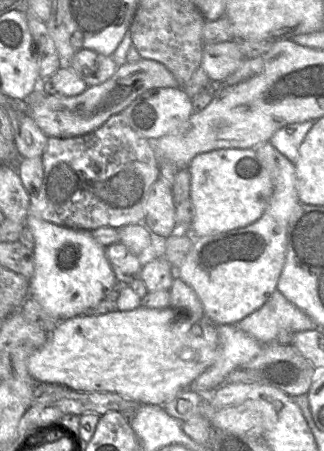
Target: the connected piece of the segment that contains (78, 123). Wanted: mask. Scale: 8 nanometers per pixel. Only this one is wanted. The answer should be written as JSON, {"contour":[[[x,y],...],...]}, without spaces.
{"contour":[[[140,59],[135,63],[126,62],[118,67],[115,74],[102,84],[89,86],[83,93],[77,96],[54,96],[45,95],[37,103],[30,106],[30,115],[39,128],[48,137],[69,138],[91,133],[102,126],[113,115],[120,114],[125,110],[139,95],[154,88],[174,88],[179,84],[174,75],[161,63]]]}

